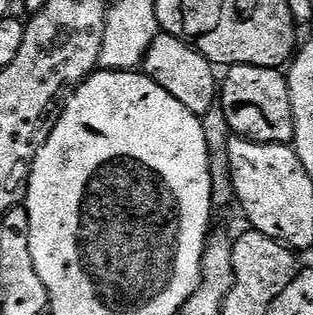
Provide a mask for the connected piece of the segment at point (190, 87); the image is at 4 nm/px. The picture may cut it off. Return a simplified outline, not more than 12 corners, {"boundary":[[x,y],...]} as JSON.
{"boundary":[[159,34],[141,71],[199,118],[220,96],[215,65]]}

